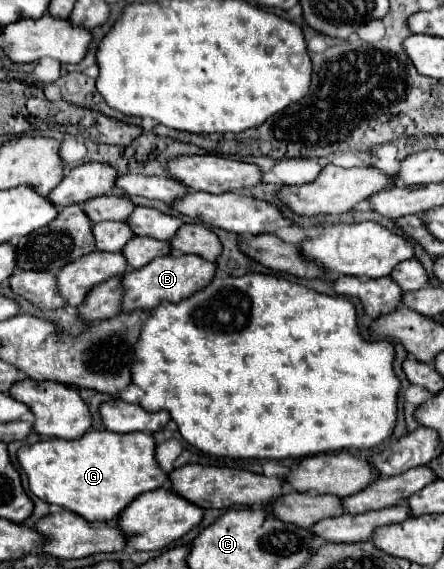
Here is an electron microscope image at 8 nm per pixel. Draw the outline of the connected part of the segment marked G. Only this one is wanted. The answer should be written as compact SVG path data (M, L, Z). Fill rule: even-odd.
M89 430L79 440L41 440L19 450L19 464L27 472L29 488L37 498L63 506L89 522L115 522L127 504L131 504L139 494L163 488L169 480L169 474L163 472L155 460L155 438L147 432L115 434L111 430Z

